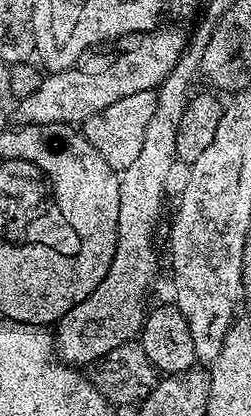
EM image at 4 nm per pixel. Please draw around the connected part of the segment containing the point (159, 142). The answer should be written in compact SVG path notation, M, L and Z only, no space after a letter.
M203 23L190 36L187 49L177 65L157 88L157 110L145 129L141 153L119 176L119 200L117 201L117 249L109 265L109 273L101 277L101 285L85 297L65 317L60 319L53 331L53 347L58 358L68 365L95 365L118 346L134 340L143 330L147 294L151 282L159 271L159 255L155 252L155 226L163 211L167 178L177 167L177 125L181 125L181 113L185 113L187 101L192 94L191 86L201 75L203 50L211 36L212 24Z

